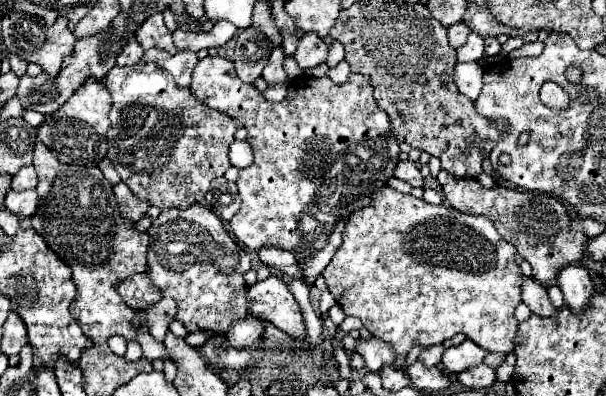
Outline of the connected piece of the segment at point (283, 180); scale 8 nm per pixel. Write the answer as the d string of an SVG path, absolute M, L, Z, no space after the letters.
M207 56L199 60L193 70L191 92L213 110L239 120L249 132L247 142L253 146L255 160L251 166L243 168L237 178L241 208L229 222L235 238L249 250L275 246L295 254L301 264L303 282L313 286L341 246L341 234L351 212L367 206L371 202L369 196L387 186L399 162L399 142L391 136L387 114L379 110L373 98L369 78L353 72L345 84L335 84L327 76L313 78L303 74L289 82L287 96L279 104L271 104L261 98L261 92L253 84L245 84L237 78L231 60Z

